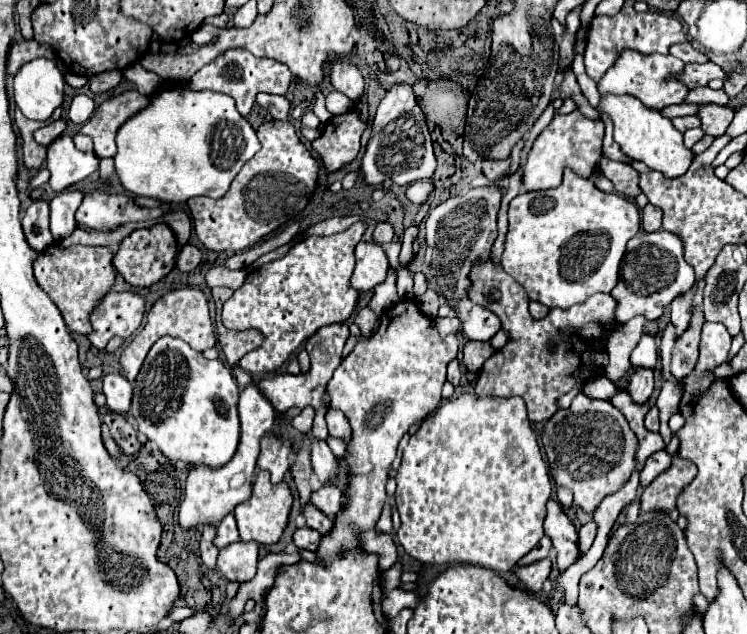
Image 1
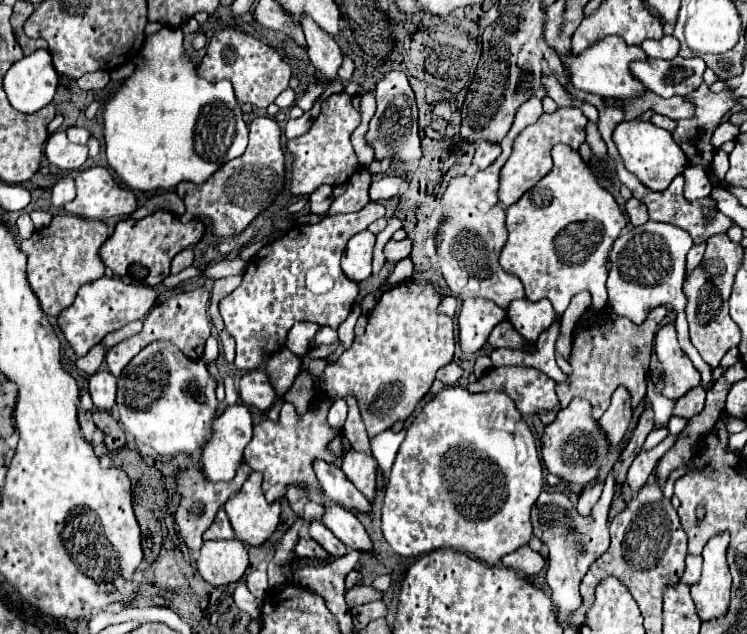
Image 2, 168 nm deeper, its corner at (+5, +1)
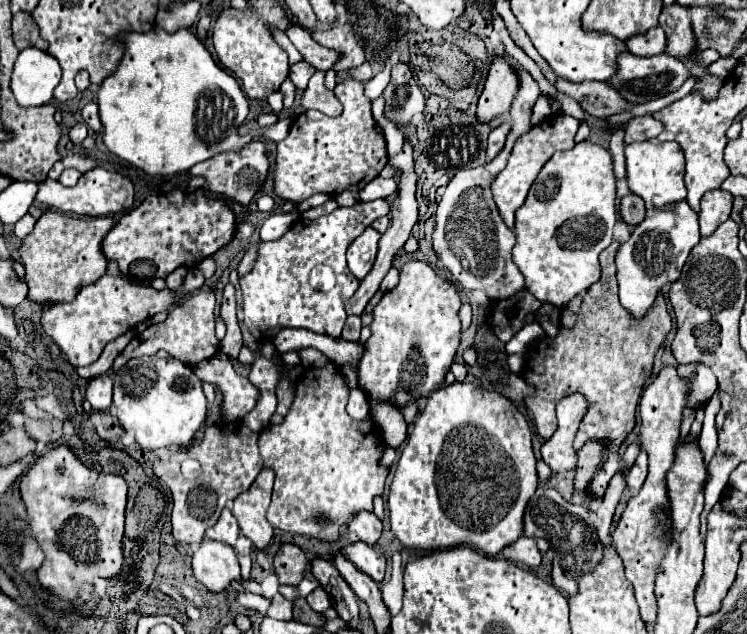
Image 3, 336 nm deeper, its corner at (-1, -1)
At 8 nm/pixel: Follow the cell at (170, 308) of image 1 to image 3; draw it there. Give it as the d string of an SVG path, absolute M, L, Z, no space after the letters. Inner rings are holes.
M200 290L200 294L192 294L184 298L180 304L176 304L164 322L150 324L142 334L136 334L130 344L118 354L114 360L112 370L118 372L118 368L124 366L130 358L140 358L144 354L156 354L158 350L166 350L170 356L182 360L188 366L194 366L206 358L212 358L218 352L218 338L214 334L216 318L214 318L214 308L216 308L216 294L214 290Z

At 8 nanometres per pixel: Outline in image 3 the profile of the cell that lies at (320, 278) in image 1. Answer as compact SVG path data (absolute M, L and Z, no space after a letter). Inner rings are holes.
M386 200L358 202L352 208L336 208L318 220L300 218L282 238L274 242L260 242L256 266L250 274L240 278L244 326L256 342L272 342L282 328L306 328L318 334L340 336L346 322L346 300L354 296L360 280L350 274L346 266L346 250L354 238L360 236L376 218L386 216L390 206ZM316 264L330 264L336 272L336 286L328 294L314 292L308 284L308 272Z

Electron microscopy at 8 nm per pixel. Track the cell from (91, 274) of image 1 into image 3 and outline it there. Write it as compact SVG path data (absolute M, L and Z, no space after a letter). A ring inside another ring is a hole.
M44 212L30 236L22 240L20 262L26 274L20 278L28 286L28 300L32 304L54 304L56 300L74 300L74 296L94 280L106 274L106 258L102 254L102 240L112 230L114 220L102 218L74 218L62 212Z

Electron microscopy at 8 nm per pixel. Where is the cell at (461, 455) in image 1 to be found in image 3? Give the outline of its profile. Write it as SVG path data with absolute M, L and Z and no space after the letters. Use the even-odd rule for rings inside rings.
M454 382L450 386L442 386L436 392L430 394L426 408L418 414L416 422L414 422L414 430L408 436L402 456L398 460L398 468L390 486L390 494L388 494L388 508L390 508L390 528L392 534L400 540L400 544L404 548L412 548L412 550L438 550L438 548L450 548L450 546L458 546L458 544L470 544L474 548L478 548L482 554L486 556L496 556L500 554L506 546L510 546L514 540L518 540L522 536L522 520L524 520L524 512L526 512L526 504L530 502L530 498L534 496L538 488L538 472L536 472L536 456L532 450L532 432L528 428L526 418L516 410L516 406L512 406L502 394L494 392L494 390L486 390L478 384L470 384L470 382ZM508 412L514 414L516 418L516 426L510 426L508 420Z

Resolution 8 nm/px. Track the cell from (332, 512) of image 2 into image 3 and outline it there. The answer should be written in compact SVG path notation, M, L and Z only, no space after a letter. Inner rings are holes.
M354 542L354 544L346 544L344 546L344 552L346 552L348 560L352 560L372 580L380 582L384 578L384 572L386 572L386 556L384 556L384 552L378 554L376 546L370 548L370 544Z

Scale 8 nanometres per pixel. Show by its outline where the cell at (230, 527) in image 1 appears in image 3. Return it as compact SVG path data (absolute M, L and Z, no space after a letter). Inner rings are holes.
M224 508L218 522L212 528L206 530L206 538L218 540L218 542L224 542L224 544L230 544L230 546L236 544L238 536L240 536L238 522L236 522L236 518L232 516L232 512L228 508Z

